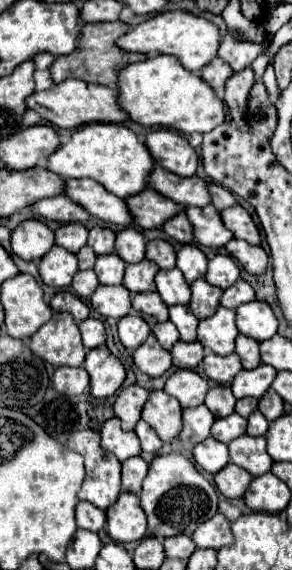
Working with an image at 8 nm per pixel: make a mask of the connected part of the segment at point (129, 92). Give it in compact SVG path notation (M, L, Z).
M154 55L154 57L148 57L146 61L128 65L126 69L122 69L118 73L116 89L118 89L118 107L122 111L126 111L134 123L144 125L144 127L164 127L164 129L172 129L172 131L178 131L184 135L190 135L194 131L208 133L216 125L222 125L224 117L226 117L224 103L216 97L212 87L206 85L198 75L184 71L180 61L176 61L176 57L172 57L172 55Z

